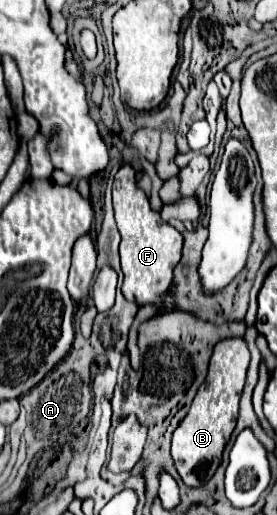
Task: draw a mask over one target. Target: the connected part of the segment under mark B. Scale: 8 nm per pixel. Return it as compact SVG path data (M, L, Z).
M238 337L224 339L214 347L208 377L198 389L188 415L180 421L172 437L174 465L188 487L204 485L220 465L222 451L236 427L238 401L246 383L248 363L250 363L250 351L244 339Z

